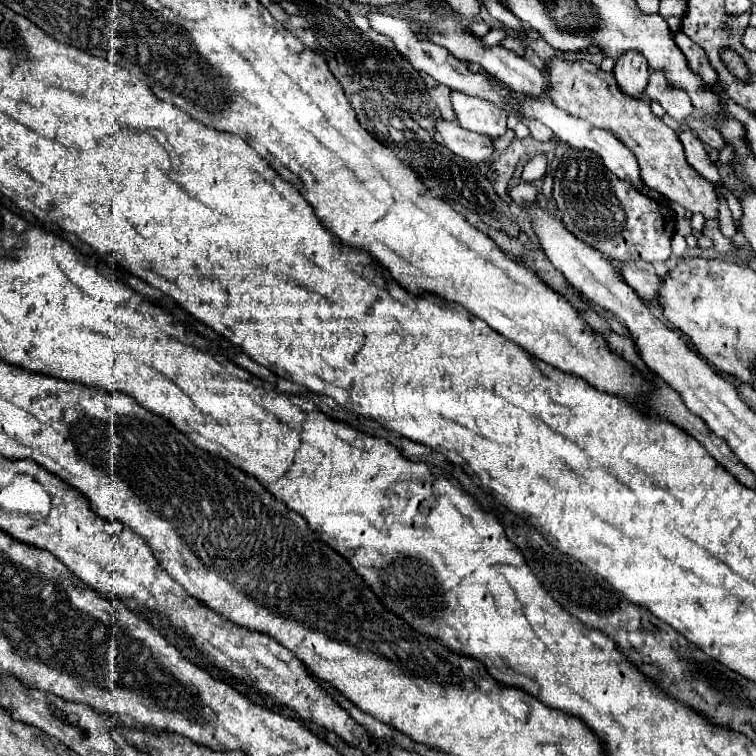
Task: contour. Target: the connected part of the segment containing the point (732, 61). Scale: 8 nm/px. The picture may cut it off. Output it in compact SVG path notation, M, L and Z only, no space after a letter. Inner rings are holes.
M724 49L724 51L720 53L720 57L722 57L722 61L726 63L726 67L728 67L728 69L738 77L738 79L746 79L746 75L748 75L746 65L744 65L744 61L740 59L740 55L738 55L736 51Z

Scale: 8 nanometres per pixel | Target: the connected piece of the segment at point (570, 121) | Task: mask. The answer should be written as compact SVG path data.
M526 97L526 99L524 99L522 111L524 111L526 117L538 119L538 121L544 123L546 127L550 127L550 129L554 131L554 135L556 135L558 139L562 139L564 143L568 143L570 147L576 147L576 149L592 149L592 151L596 151L596 153L602 157L604 165L606 165L618 179L628 181L636 191L644 193L646 197L652 197L652 199L656 199L656 201L666 203L666 199L664 199L662 195L658 195L656 191L652 191L652 189L648 189L648 187L644 185L644 181L642 181L642 177L640 177L640 165L636 165L636 159L632 157L632 153L628 153L628 147L626 147L622 141L616 141L616 137L612 137L612 133L606 133L604 129L596 129L596 127L592 127L588 121L576 119L576 117L564 113L562 109L558 109L556 105L552 105L552 101L548 101L548 99Z

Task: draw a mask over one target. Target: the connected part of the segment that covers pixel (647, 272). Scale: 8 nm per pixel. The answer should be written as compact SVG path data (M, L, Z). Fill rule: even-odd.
M630 261L622 265L622 277L624 281L646 301L658 303L658 289L660 289L660 279L650 263L644 261Z

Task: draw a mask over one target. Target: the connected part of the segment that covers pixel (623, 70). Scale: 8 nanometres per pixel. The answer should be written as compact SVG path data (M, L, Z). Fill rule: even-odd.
M628 51L616 61L614 75L616 75L618 87L634 99L642 97L642 93L648 85L648 77L650 77L644 55L640 55L636 51Z

